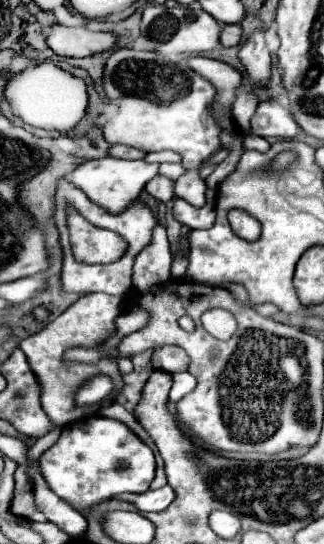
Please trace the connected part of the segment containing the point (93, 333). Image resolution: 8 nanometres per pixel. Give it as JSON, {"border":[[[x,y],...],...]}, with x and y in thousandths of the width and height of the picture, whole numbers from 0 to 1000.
{"border":[[[269,540],[256,548],[244,548],[219,566],[207,566],[188,581],[176,581],[157,596],[145,596],[133,607],[108,610],[102,618],[83,618],[71,629],[59,629],[59,640],[77,647],[102,684],[114,688],[114,695],[127,699],[133,710],[133,724],[127,724],[127,746],[139,761],[151,765],[151,772],[170,783],[194,783],[213,776],[231,776],[269,761],[293,761],[306,750],[238,750],[231,746],[231,717],[275,699],[293,688],[330,688],[355,699],[361,710],[380,710],[367,676],[361,676],[361,662],[330,654],[312,658],[299,669],[262,669],[262,665],[207,665],[194,662],[194,647],[213,640],[281,640],[281,643],[306,643],[312,632],[361,607],[355,588],[361,581],[380,574],[380,548],[367,544],[336,544],[336,540]]]}

